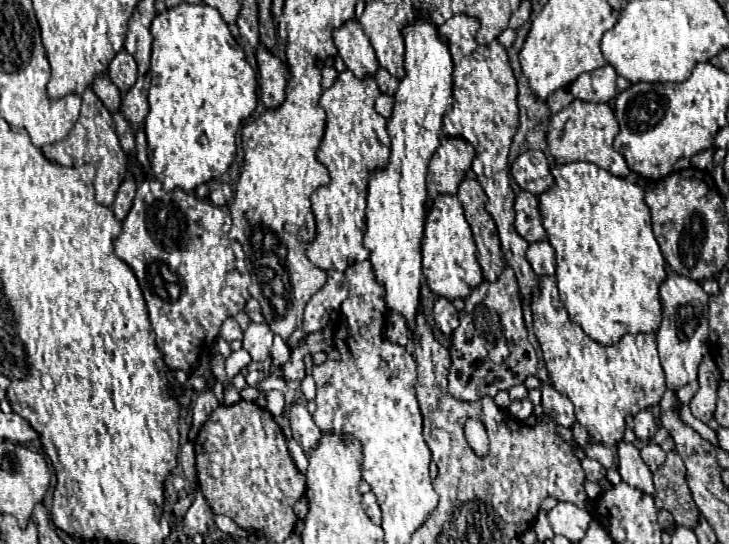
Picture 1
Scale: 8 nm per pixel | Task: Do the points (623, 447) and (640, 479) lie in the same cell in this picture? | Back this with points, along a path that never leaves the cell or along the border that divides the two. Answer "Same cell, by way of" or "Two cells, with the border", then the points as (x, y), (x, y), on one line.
Same cell, by way of (637, 480)

